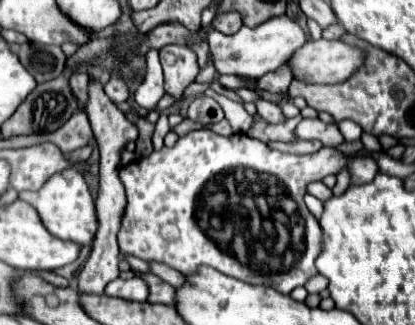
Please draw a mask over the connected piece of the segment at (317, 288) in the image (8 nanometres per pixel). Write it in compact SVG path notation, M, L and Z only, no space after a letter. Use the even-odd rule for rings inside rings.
M317 274L317 276L313 276L313 278L307 282L307 286L305 286L305 288L307 288L307 292L309 292L309 294L313 294L313 292L317 292L317 294L319 294L319 292L323 292L323 290L327 288L327 278L325 278L325 276L321 276L321 274Z

